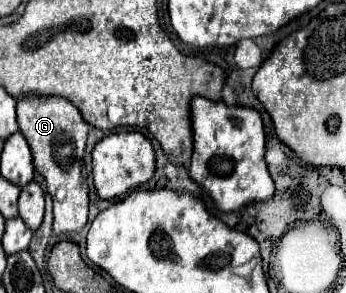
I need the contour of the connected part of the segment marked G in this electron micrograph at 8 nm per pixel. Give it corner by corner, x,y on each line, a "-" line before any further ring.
61,97
51,99
19,99
17,101
17,123
19,131
27,139
35,171
45,179
47,191
53,197
53,233
71,237
79,233
87,223
89,211
89,185
87,173
83,169
85,143
89,125
83,121
75,105

